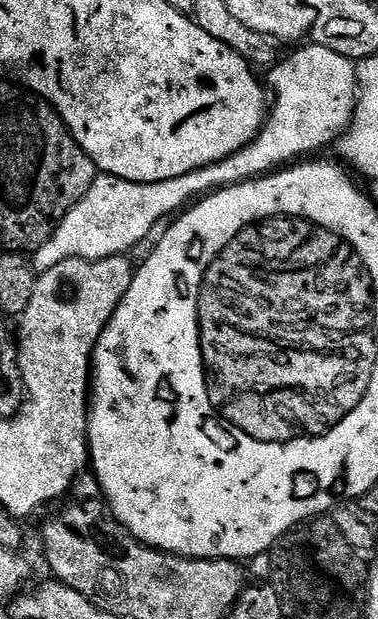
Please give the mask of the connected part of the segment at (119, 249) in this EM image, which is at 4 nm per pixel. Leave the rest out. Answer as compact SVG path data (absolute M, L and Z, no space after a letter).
M309 45L298 48L303 50L296 51L291 58L283 57L269 71L270 82L278 91L272 94L273 105L269 107L266 125L244 149L216 164L163 182L140 184L99 176L86 195L64 215L54 235L39 250L33 251L35 275L48 272L48 268L56 268L60 260L69 258L99 262L105 258L129 255L129 250L140 245L157 228L158 222L165 223L195 200L221 187L237 186L295 160L317 155L314 153L325 146L333 147L354 116L358 102L358 67L355 59L340 56L340 52L332 52L332 48Z

